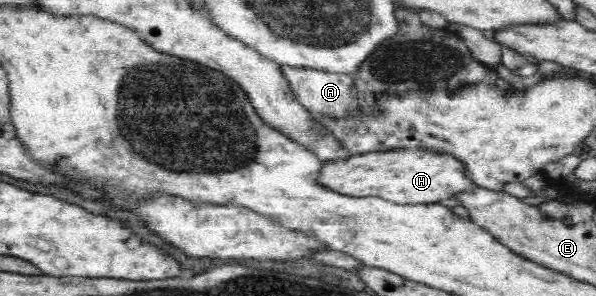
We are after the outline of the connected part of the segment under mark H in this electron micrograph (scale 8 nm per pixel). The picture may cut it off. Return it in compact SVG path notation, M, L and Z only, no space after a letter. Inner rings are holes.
M371 152L325 160L314 184L349 199L379 198L400 205L437 203L475 186L465 180L459 163L441 160L440 154L432 152Z

